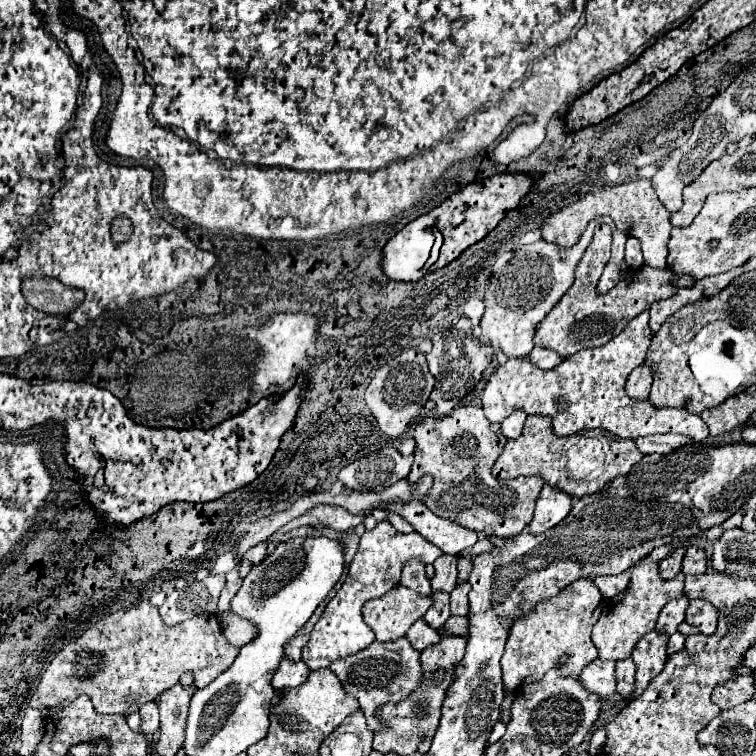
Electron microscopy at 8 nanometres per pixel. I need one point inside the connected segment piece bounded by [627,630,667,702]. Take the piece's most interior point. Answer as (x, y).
(650, 654)

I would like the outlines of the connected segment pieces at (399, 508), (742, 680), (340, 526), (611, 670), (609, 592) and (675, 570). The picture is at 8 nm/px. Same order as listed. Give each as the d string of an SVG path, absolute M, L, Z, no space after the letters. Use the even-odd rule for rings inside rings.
M413 500L411 504L387 504L385 510L389 514L391 524L399 532L419 532L425 540L439 546L447 554L459 554L461 548L469 548L479 540L479 534L467 528L461 528L459 524L453 524L445 518L435 516L423 502Z
M745 674L745 676L739 676L739 680L731 684L719 684L713 690L711 698L721 710L729 710L751 700L753 696L755 696L755 680L749 674Z
M320 504L279 528L275 536L306 525L329 526L336 531L347 531L360 525L361 522L365 528L373 528L377 524L377 520L369 514L369 510L352 515L340 506ZM363 514L367 514L367 516L363 518Z
M599 658L593 660L581 670L579 682L587 692L593 692L601 698L615 694L615 662Z
M623 572L623 574L617 574L617 576L595 576L593 582L605 598L613 598L613 596L617 596L619 592L623 592L627 588L629 574Z
M677 548L673 554L669 554L665 560L659 562L659 572L661 572L661 576L665 580L671 580L671 578L675 578L679 574L683 554L685 554L685 548Z

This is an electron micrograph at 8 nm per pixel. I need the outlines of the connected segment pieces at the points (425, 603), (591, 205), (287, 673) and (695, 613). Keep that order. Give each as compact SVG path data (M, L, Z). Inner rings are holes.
M395 586L383 598L369 600L363 606L363 618L379 642L389 642L405 636L409 626L423 618L429 606L431 596L423 596L405 586Z
M631 178L627 182L621 184L607 184L607 186L599 186L593 192L587 192L585 196L581 196L579 200L575 200L573 204L553 212L549 218L545 220L537 230L541 234L543 240L547 242L555 242L559 246L573 246L579 236L583 234L587 222L595 216L611 216L615 220L615 224L629 236L635 236L641 240L641 250L645 256L645 264L651 268L665 268L667 266L667 240L669 240L669 232L671 232L671 222L669 222L669 212L667 208L659 202L655 188L651 184L651 180L645 178Z
M285 655L285 658L281 661L279 666L279 672L275 672L275 678L273 678L273 686L277 690L283 690L283 688L297 688L301 686L307 676L309 676L309 666L305 666L305 662L291 662Z
M691 600L685 622L697 626L701 634L713 634L717 626L717 610L707 600Z

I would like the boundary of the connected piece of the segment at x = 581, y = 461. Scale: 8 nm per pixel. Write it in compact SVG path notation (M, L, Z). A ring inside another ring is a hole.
M541 414L527 416L523 434L515 440L507 440L499 460L493 466L493 476L499 480L521 476L543 476L545 484L567 492L571 498L583 498L599 492L607 482L617 476L627 476L631 466L643 458L635 440L611 436L611 432L595 428L583 430L571 436L555 436L551 418Z

